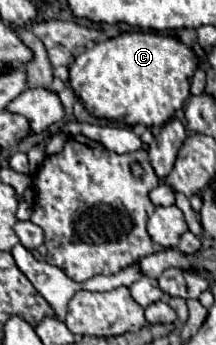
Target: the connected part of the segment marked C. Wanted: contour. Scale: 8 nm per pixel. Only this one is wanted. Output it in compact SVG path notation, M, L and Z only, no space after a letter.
M125 33L95 47L87 49L83 55L75 59L69 67L69 85L75 95L83 101L85 109L99 119L119 121L129 127L141 123L147 127L165 125L169 119L175 117L175 111L183 107L183 101L189 97L191 77L199 65L197 55L191 47L183 45L179 39L171 35L157 35L157 33Z

